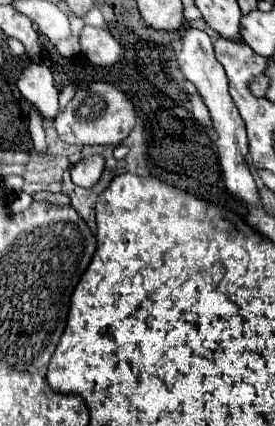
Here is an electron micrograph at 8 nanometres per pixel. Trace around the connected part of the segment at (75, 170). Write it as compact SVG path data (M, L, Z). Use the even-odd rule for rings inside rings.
M91 155L81 159L71 167L71 181L79 187L93 187L105 167L105 159L101 155Z

